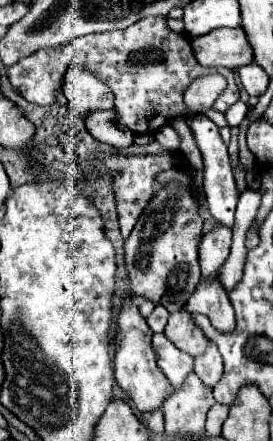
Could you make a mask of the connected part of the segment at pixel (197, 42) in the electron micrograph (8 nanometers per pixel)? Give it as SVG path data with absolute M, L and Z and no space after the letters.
M215 28L189 40L193 56L201 66L239 68L253 62L253 48L243 28Z

